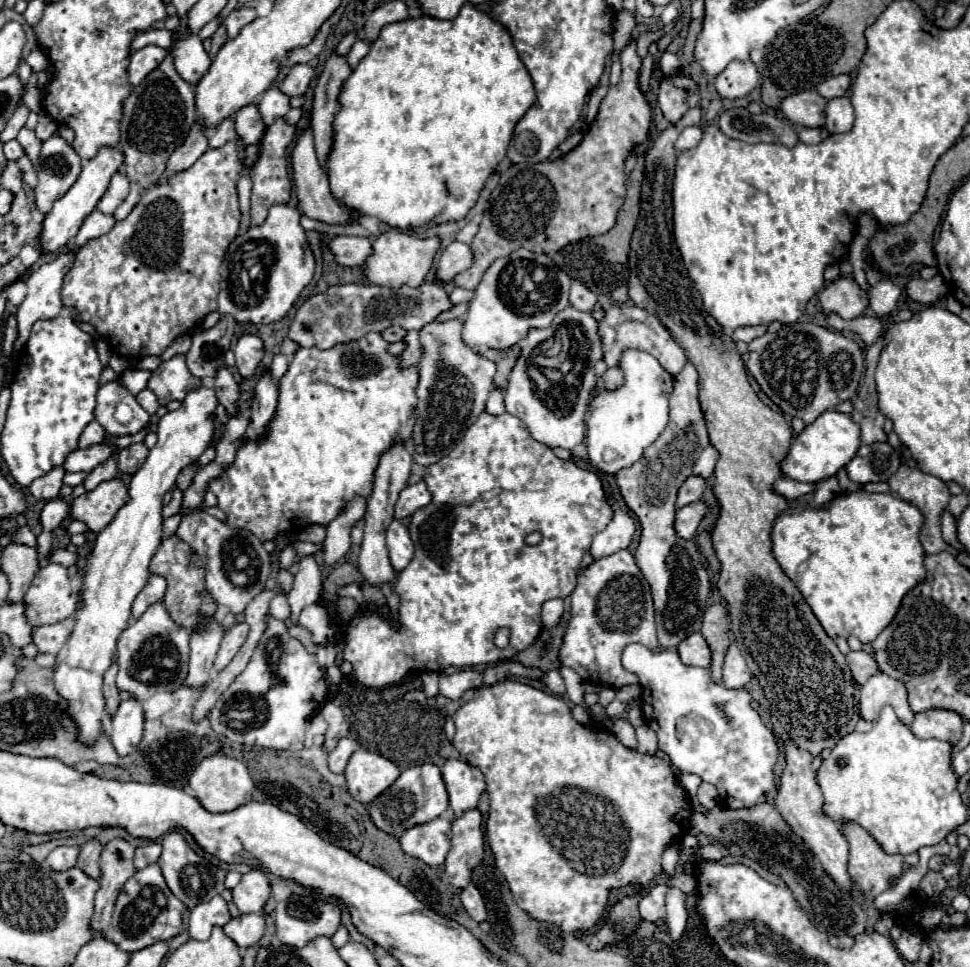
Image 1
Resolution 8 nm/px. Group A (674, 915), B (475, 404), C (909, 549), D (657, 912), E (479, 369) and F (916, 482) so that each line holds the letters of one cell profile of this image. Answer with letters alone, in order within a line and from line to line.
A
B E
C
D
F

